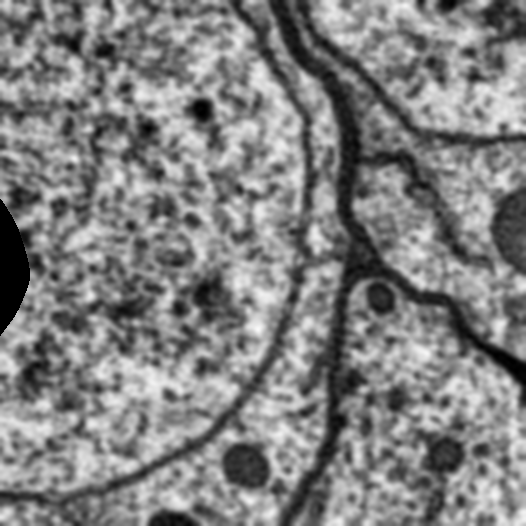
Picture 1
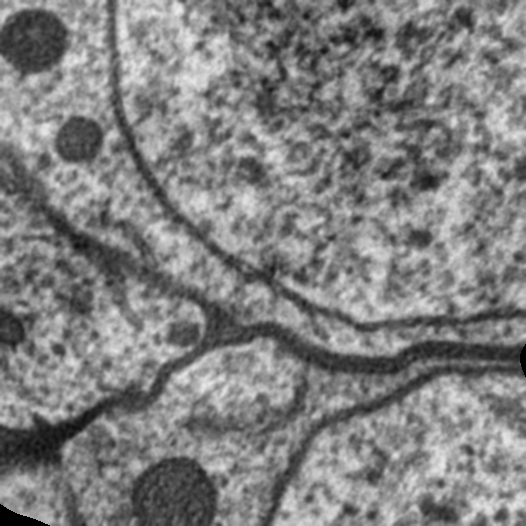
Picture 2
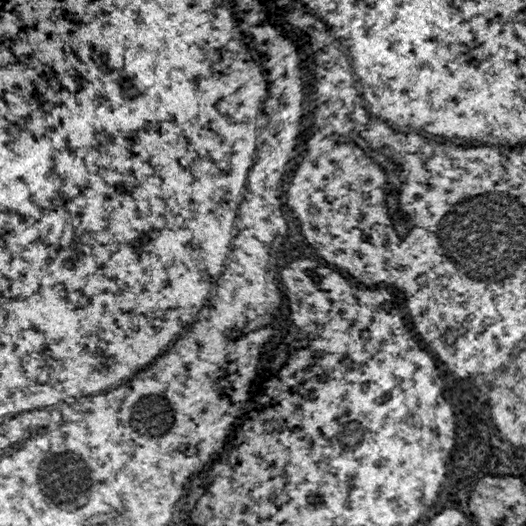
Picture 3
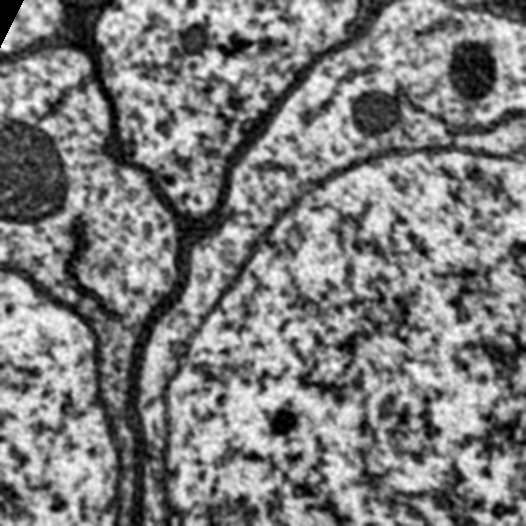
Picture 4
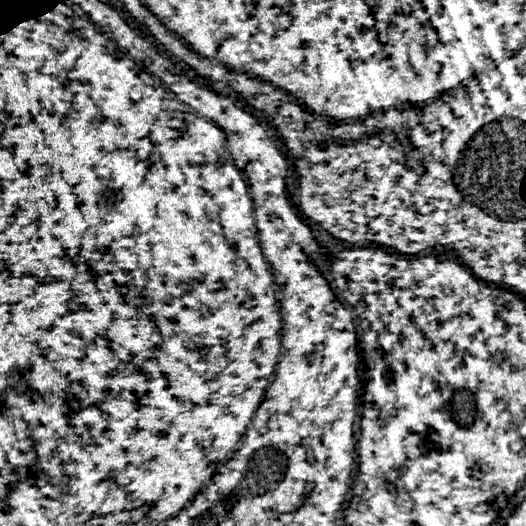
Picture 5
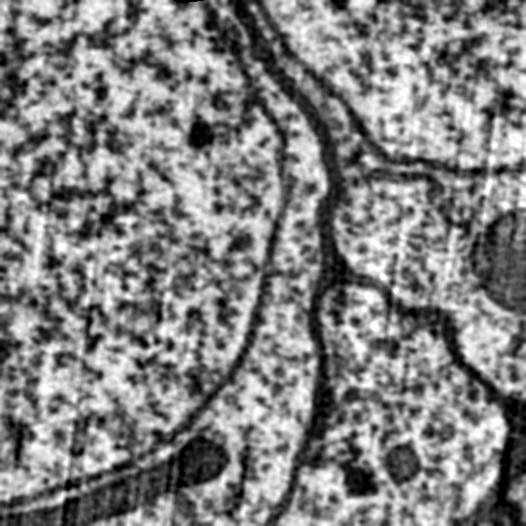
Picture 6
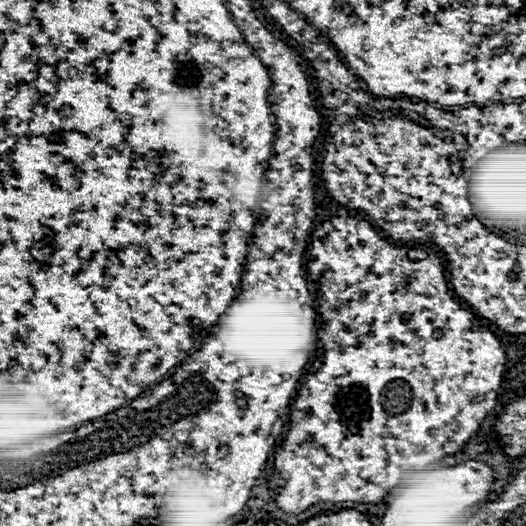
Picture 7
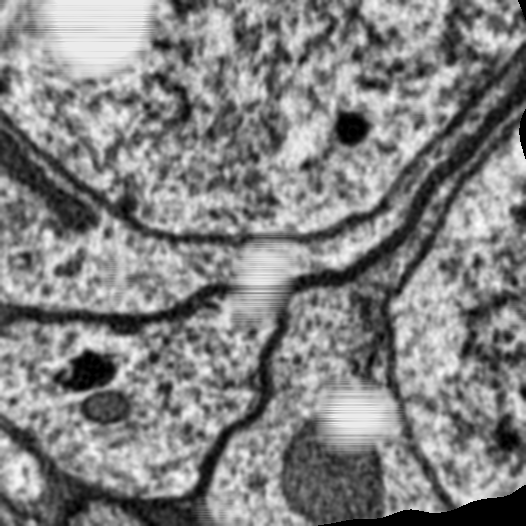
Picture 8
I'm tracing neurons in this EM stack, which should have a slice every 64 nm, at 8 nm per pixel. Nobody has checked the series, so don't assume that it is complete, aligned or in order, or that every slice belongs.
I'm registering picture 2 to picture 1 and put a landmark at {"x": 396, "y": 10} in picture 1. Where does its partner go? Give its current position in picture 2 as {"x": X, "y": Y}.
{"x": 439, "y": 456}

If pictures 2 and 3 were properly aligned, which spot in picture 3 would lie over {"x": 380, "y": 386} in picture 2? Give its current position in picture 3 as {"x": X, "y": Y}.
{"x": 328, "y": 48}

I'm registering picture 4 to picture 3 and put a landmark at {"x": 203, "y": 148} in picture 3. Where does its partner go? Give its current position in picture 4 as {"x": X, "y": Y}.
{"x": 241, "y": 353}

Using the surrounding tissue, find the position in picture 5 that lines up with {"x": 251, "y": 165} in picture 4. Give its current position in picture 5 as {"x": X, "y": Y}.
{"x": 337, "y": 331}

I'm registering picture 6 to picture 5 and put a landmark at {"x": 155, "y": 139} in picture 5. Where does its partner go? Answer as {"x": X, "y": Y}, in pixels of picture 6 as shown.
{"x": 215, "y": 116}

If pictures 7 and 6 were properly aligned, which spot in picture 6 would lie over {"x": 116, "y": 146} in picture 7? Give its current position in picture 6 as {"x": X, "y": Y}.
{"x": 127, "y": 204}

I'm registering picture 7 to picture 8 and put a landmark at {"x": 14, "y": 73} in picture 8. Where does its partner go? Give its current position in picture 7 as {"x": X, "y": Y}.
{"x": 51, "y": 393}

